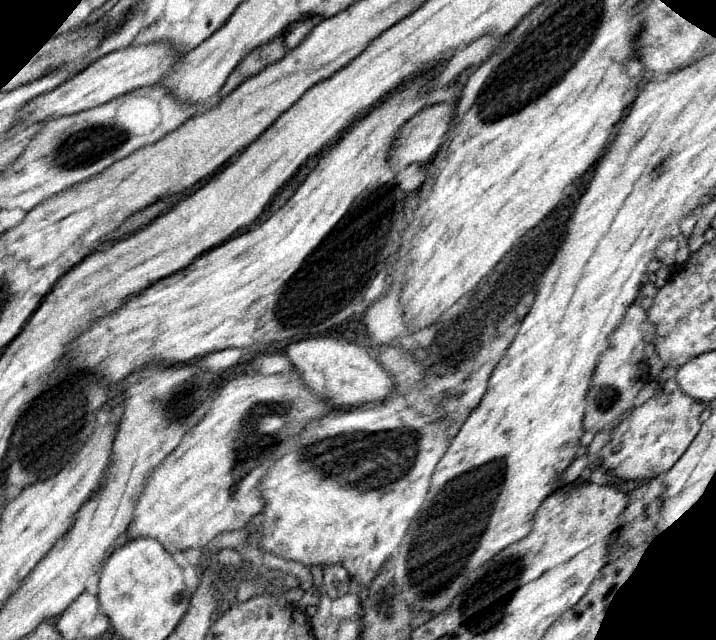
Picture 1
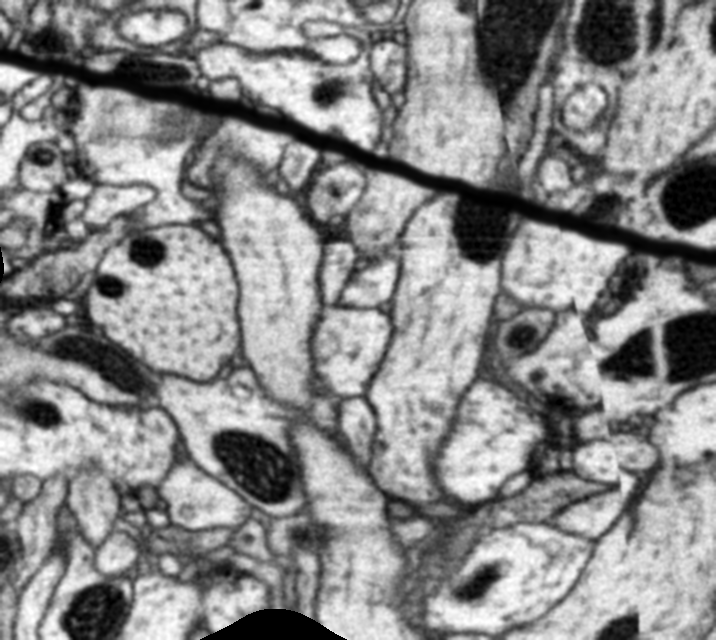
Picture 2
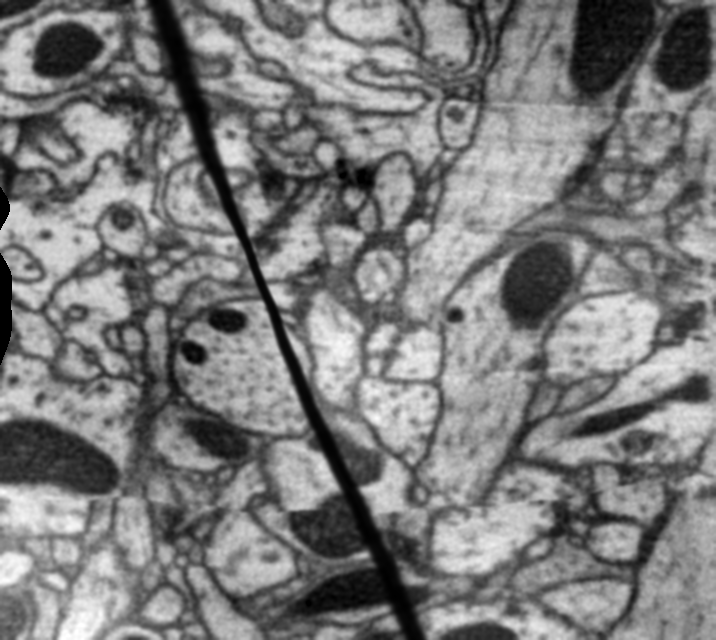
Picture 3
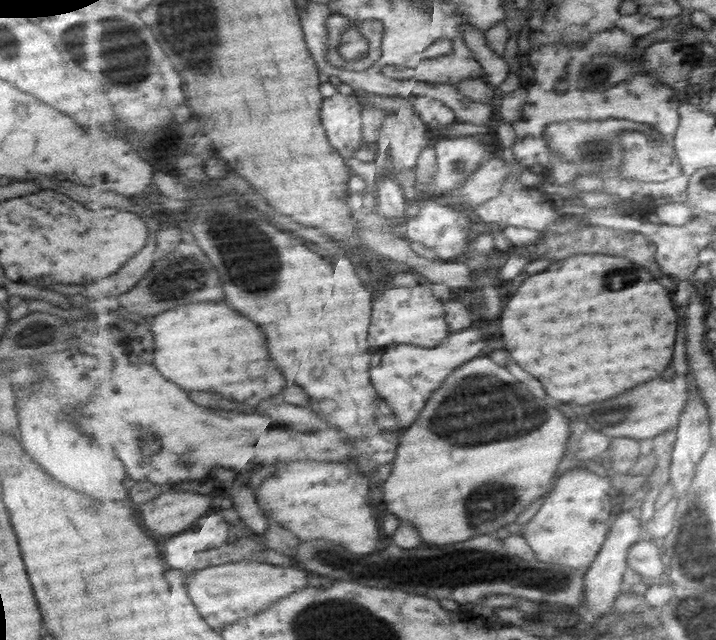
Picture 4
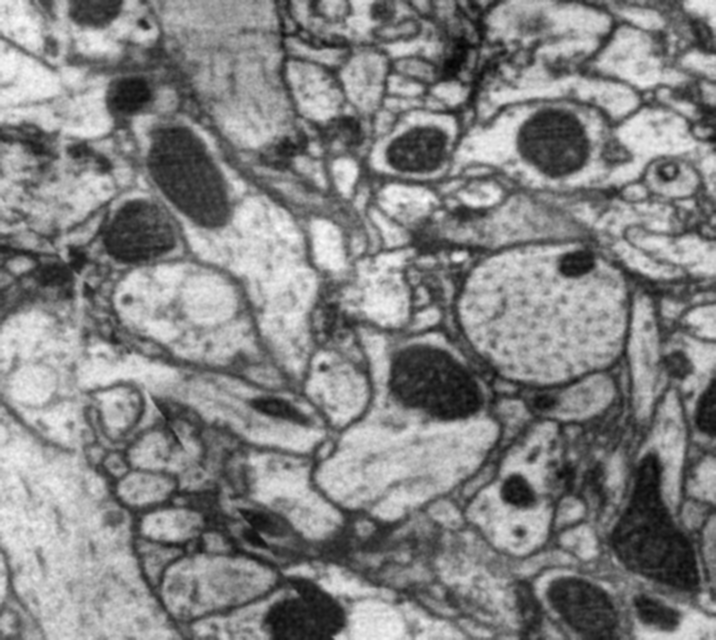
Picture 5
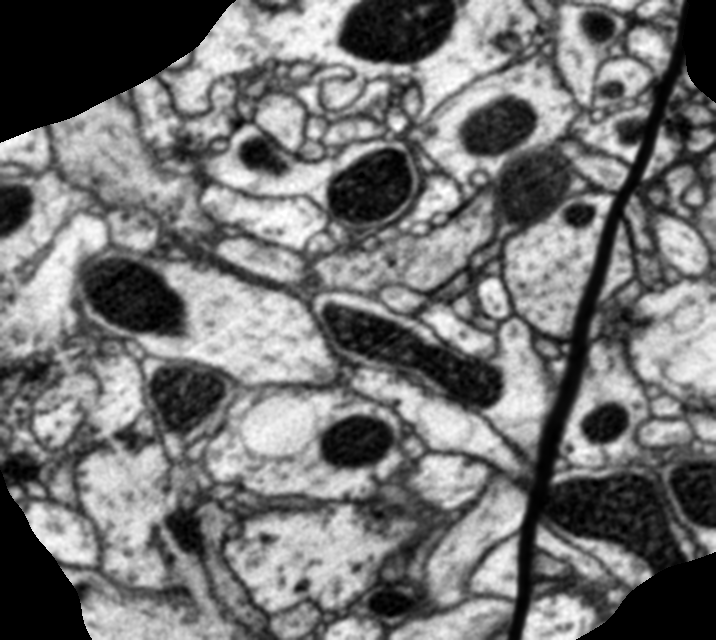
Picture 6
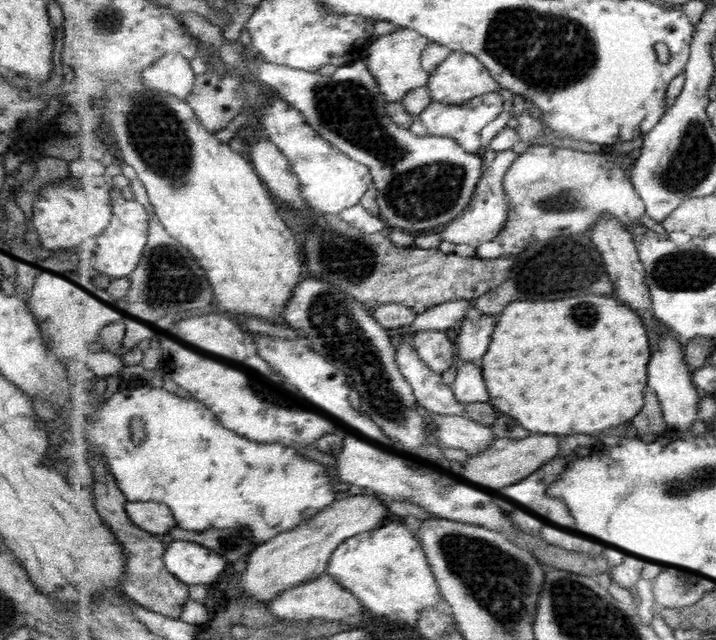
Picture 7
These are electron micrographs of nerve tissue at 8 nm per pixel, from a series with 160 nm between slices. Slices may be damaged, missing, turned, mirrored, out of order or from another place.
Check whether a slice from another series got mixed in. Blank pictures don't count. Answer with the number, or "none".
1

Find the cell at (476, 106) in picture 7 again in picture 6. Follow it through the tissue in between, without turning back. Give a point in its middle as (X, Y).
(343, 132)

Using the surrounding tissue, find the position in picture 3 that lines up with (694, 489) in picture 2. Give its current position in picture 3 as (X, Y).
(715, 544)

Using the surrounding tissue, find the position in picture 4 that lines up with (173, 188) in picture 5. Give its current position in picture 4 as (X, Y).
(210, 235)

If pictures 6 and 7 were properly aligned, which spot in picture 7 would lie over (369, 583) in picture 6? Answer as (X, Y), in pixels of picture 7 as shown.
(226, 519)

